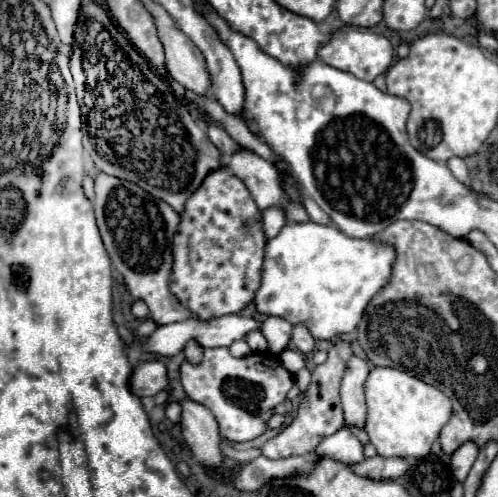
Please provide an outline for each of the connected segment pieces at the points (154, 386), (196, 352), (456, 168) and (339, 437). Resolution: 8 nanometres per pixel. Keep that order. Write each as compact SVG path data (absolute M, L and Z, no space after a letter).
M160 359L142 361L130 377L132 393L138 397L156 395L162 389L166 389L166 385L168 385L168 371Z
M192 339L192 341L188 341L188 343L186 343L186 347L184 347L184 355L186 355L186 359L188 359L188 361L192 361L192 363L200 363L202 347Z
M452 157L446 165L448 165L448 169L452 171L452 175L454 175L460 183L464 183L470 191L474 191L472 183L470 183L470 179L468 179L468 167L466 167L464 159L460 159L460 157Z
M342 427L334 435L324 437L324 441L316 447L314 455L332 457L332 459L336 459L336 461L340 461L348 467L352 467L356 463L362 463L366 459L362 443L358 441L358 437L348 427Z

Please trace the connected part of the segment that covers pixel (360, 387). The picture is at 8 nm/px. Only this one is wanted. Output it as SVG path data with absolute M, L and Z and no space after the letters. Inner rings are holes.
M352 357L346 365L346 373L340 387L342 407L344 407L344 421L346 425L364 429L366 425L366 397L364 397L364 383L368 379L370 367L364 359Z

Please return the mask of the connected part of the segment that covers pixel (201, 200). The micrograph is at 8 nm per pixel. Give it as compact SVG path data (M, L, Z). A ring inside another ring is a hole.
M218 167L206 175L202 185L190 195L184 211L180 213L180 223L172 239L174 263L170 275L170 291L176 295L182 307L194 313L194 319L198 321L240 313L254 301L254 295L262 283L264 247L266 235L262 229L262 211L254 203L244 181L230 173L228 167Z

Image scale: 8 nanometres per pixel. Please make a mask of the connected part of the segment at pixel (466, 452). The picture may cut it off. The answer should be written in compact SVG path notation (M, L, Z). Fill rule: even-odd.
M474 441L462 443L454 453L452 453L452 473L458 481L464 481L468 475L468 469L472 467L472 461L476 461L478 445Z

